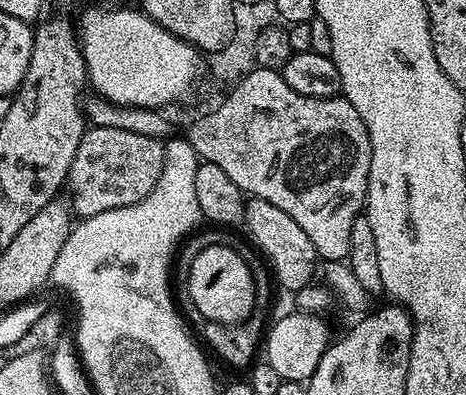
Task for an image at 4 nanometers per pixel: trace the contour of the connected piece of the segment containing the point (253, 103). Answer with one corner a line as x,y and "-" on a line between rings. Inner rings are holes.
260,66
236,81
231,89
233,91
213,111
198,116
189,125
186,138
189,145
194,149
194,153
203,162
218,165
218,169
222,169
222,173
226,173
226,177
230,177
230,181
234,181
234,185
238,185
238,189
243,191
245,196
270,201
270,205
275,205
276,208
282,209
282,213
287,213
304,230
306,237
310,237
310,245
314,245
316,254
321,260
347,260
350,253
350,229
353,228
354,219
360,217
366,207
368,178
370,177
370,153
372,152
370,133
366,129
366,121
362,121
362,117
358,117
358,109
354,109
354,105
350,105
350,101
339,94
332,95
328,99
302,96
301,93
296,93
290,89
279,70

